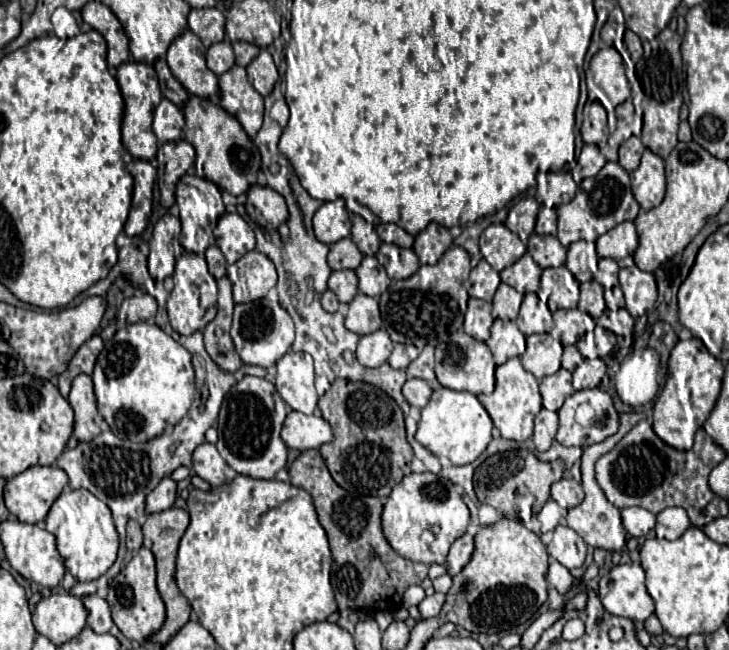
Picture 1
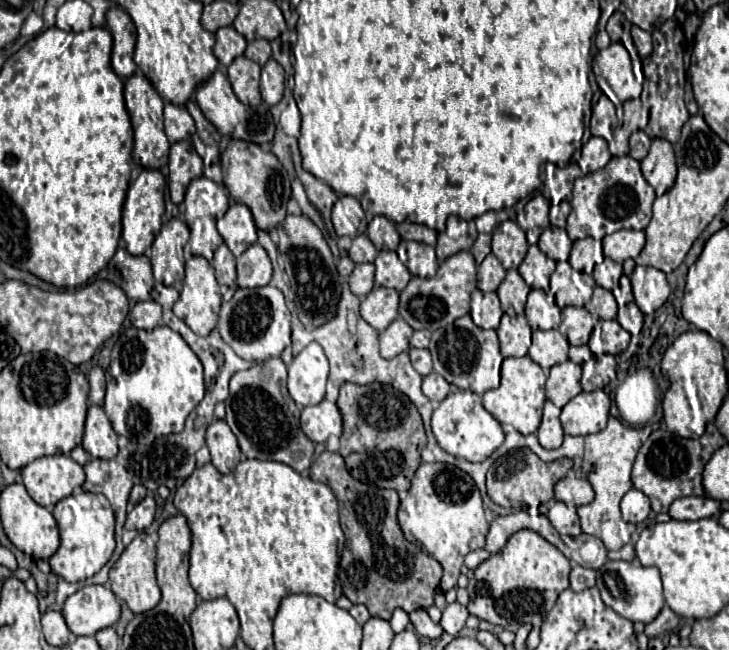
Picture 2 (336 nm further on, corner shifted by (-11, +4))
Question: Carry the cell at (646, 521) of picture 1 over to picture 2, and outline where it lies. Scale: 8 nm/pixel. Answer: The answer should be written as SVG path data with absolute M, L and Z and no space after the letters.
M630 489L624 497L622 497L622 503L620 503L620 509L622 509L622 517L628 521L628 523L634 523L634 525L642 525L648 521L650 517L650 501L648 497L638 491L638 489Z

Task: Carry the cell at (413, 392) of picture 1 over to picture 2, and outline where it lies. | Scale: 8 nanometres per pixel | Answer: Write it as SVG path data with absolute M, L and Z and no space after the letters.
M430 373L430 375L426 375L424 381L422 381L422 393L424 393L428 399L442 401L442 399L450 393L450 385L448 385L448 381L446 381L442 375Z

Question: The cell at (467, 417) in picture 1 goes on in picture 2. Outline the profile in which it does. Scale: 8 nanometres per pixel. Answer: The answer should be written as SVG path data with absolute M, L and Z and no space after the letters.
M474 391L450 393L432 413L432 431L438 445L446 453L462 457L466 461L484 461L504 443L504 431L500 423L482 407L482 397Z

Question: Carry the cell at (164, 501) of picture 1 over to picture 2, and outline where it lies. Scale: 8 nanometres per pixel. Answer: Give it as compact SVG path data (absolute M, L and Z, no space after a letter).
M146 495L146 497L128 513L126 529L144 531L146 527L152 525L154 515L156 515L156 499L154 499L154 495Z

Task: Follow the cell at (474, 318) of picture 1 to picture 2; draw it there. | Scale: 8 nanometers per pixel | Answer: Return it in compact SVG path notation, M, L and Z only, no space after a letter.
M476 289L472 293L472 307L470 307L469 313L478 327L498 329L500 317L502 317L498 295L496 293L484 293L484 291Z

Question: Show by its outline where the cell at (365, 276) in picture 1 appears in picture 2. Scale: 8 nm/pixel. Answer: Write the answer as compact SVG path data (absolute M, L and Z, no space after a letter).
M380 251L374 261L376 265L376 285L402 291L410 281L410 271L400 263L396 251Z

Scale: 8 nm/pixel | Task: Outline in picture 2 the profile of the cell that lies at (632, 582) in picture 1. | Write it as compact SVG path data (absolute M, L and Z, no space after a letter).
M608 561L596 571L596 587L600 589L602 601L612 607L618 615L630 621L650 623L662 609L662 581L656 567L644 567L638 561Z

